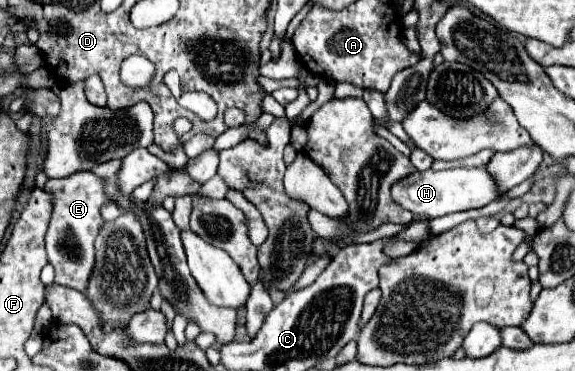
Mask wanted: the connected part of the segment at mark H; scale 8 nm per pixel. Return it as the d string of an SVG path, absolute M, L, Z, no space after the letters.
M485 167L479 169L449 169L449 171L417 171L401 181L397 181L391 189L395 203L403 209L411 211L413 215L429 215L429 217L443 217L455 211L469 211L481 209L491 201L501 199L505 193L495 185L495 179L487 173Z

